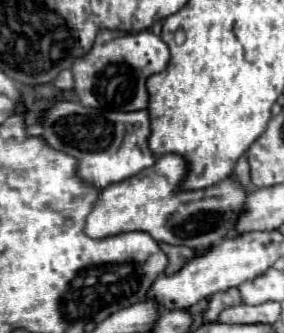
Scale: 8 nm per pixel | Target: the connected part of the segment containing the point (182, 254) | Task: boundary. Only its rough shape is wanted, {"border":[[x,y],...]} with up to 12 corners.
{"border":[[161,244],[167,254],[165,274],[175,274],[195,250]]}

